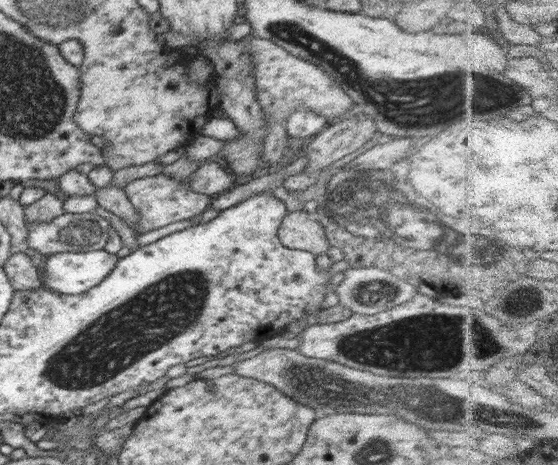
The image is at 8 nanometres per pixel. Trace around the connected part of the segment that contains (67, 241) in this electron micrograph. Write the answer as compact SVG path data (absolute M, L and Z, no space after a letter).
M65 213L53 221L45 223L28 223L29 235L22 244L38 253L53 255L65 252L88 252L103 250L110 237L111 225L109 221L95 215L95 213L69 214Z

